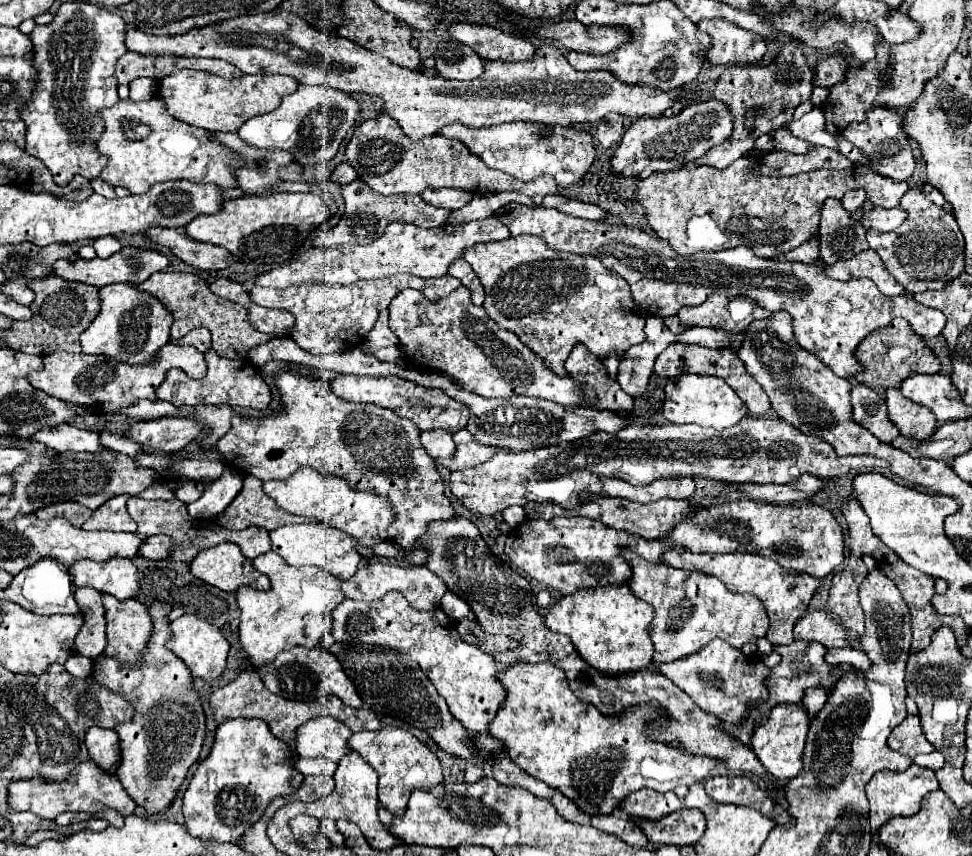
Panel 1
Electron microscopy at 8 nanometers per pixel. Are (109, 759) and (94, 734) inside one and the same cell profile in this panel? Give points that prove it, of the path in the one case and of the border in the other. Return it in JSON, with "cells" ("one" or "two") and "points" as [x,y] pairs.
{"cells":"one","points":[[105,752]]}

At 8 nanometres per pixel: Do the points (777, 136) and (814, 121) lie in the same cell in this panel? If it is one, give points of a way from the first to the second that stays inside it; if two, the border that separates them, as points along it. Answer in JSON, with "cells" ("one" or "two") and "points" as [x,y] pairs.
{"cells":"two","points":[[787,125],[788,129],[790,129],[794,137],[805,139],[806,141],[813,143],[815,146]]}

